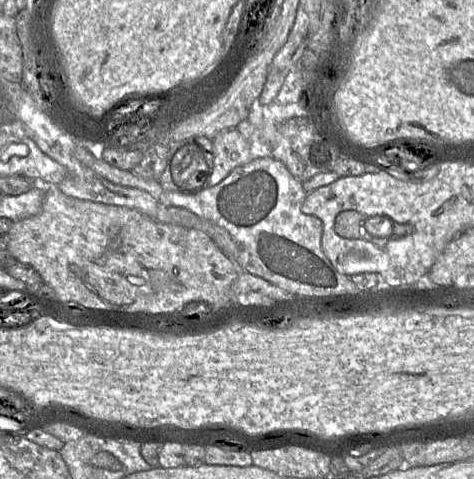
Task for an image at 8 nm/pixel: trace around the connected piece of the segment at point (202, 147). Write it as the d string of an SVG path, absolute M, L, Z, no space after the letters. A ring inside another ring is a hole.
M195 136L168 145L168 162L159 178L163 188L197 194L212 187L209 186L215 158L212 139Z

